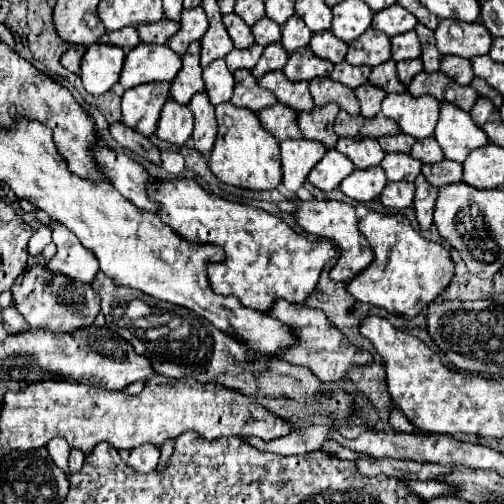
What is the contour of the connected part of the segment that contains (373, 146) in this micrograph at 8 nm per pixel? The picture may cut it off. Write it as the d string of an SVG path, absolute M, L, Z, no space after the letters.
M338 139L336 149L352 159L356 169L366 169L372 165L380 165L384 159L384 151L376 139Z

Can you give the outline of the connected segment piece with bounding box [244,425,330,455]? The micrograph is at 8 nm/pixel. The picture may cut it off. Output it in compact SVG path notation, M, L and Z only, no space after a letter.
M308 425L308 427L294 429L290 435L284 435L272 441L262 441L254 437L246 437L244 441L260 451L278 453L278 455L300 455L300 453L310 453L320 449L322 443L328 439L330 439L330 433L326 425Z

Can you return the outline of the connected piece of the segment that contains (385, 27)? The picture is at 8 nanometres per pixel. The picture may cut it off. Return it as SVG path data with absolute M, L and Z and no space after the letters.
M398 3L374 13L374 19L372 19L372 27L384 31L388 37L406 33L414 29L416 23L418 21L414 19L414 15L410 15L404 7L398 7Z

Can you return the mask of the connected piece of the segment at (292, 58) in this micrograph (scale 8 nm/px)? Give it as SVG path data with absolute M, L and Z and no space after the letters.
M302 47L302 51L294 51L288 55L288 63L284 65L284 75L290 81L310 81L314 77L328 77L332 71L332 63L326 59L318 59L310 47Z

